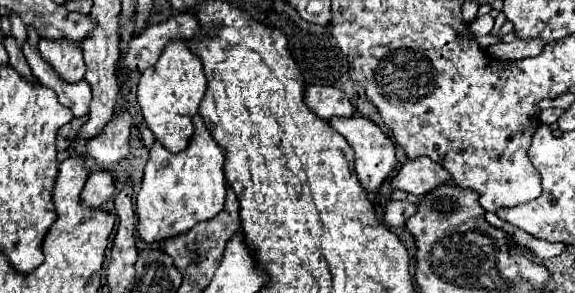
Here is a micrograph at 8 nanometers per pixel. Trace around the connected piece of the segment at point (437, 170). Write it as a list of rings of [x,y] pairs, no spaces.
[[[423,156],[423,158],[407,160],[391,180],[391,188],[421,196],[427,190],[433,190],[437,184],[443,184],[449,180],[451,180],[451,174],[443,166]]]

